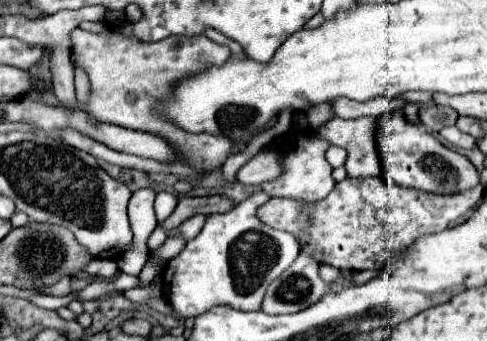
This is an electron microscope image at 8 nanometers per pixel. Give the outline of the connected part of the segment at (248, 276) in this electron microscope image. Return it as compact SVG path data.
M258 191L252 193L248 199L238 203L228 213L214 213L206 217L206 225L200 231L200 235L186 243L182 253L176 259L170 259L164 267L162 281L164 281L164 295L168 297L168 303L172 309L182 317L198 317L206 309L216 305L228 305L238 311L258 311L262 305L262 297L266 291L266 285L274 277L280 277L282 271L286 271L294 259L298 257L298 241L290 237L290 233L282 233L276 229L270 229L262 225L256 217L256 209L264 205L270 199L268 193Z

